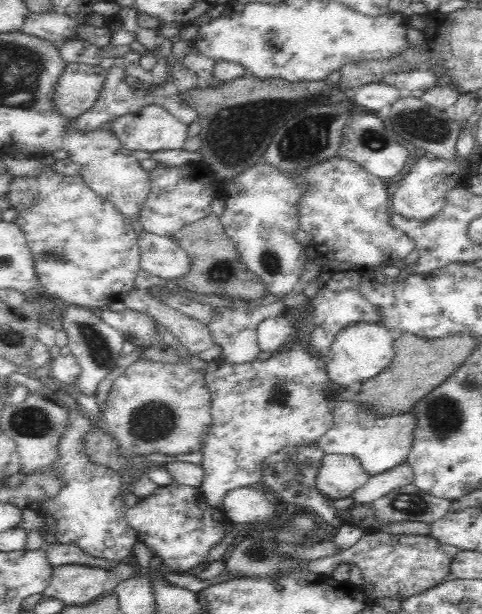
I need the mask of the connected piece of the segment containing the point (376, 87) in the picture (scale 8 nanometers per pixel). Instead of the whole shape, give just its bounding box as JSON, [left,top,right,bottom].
[354,82,400,114]

